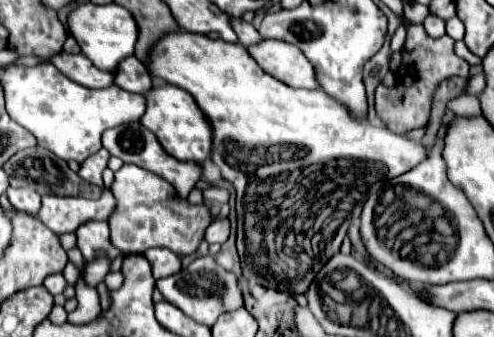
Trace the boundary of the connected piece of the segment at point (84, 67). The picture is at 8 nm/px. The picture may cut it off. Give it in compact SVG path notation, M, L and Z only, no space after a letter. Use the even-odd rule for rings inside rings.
M62 51L56 57L52 57L50 63L54 67L58 67L58 71L68 75L68 79L72 79L88 89L104 89L104 87L114 85L114 75L94 67L92 61L88 57L84 57L82 53L72 55L72 53Z

